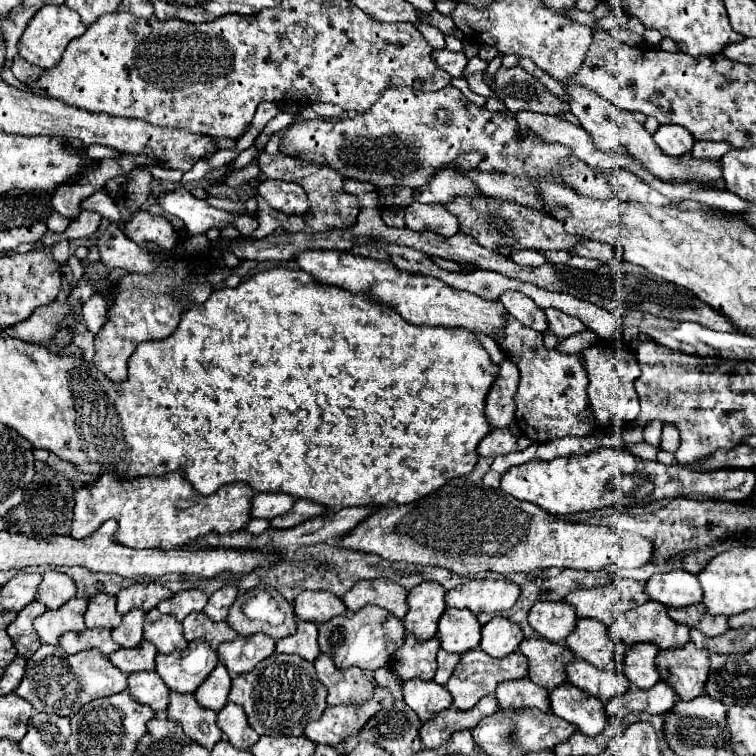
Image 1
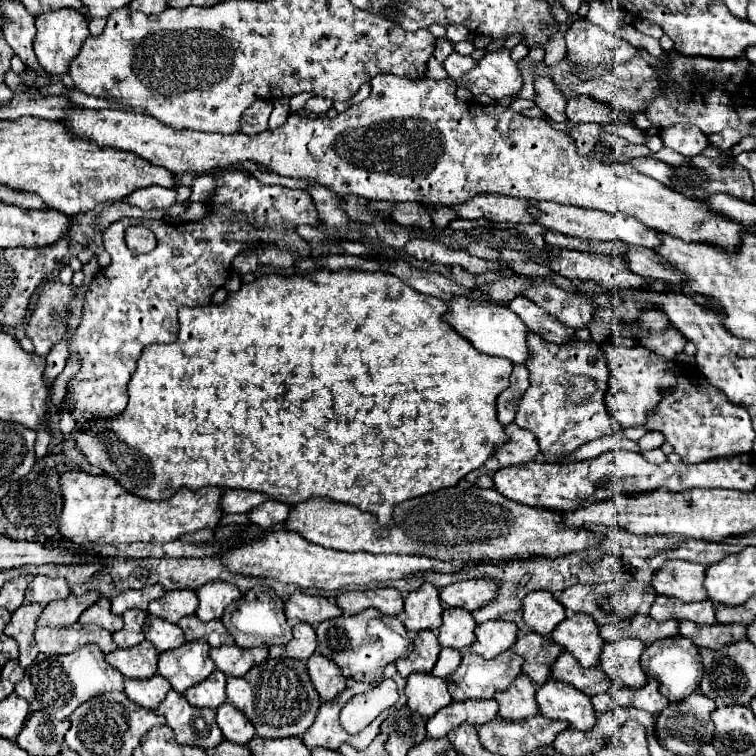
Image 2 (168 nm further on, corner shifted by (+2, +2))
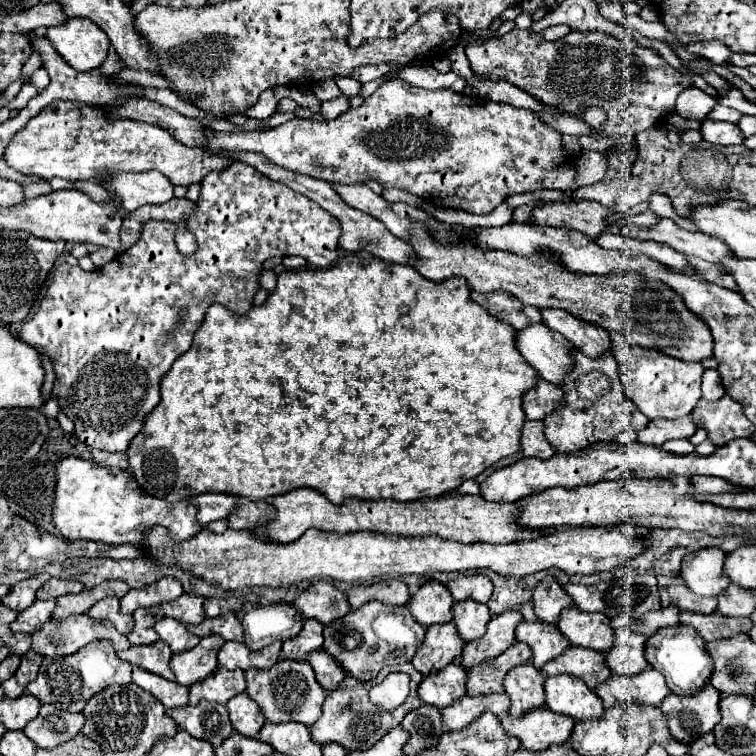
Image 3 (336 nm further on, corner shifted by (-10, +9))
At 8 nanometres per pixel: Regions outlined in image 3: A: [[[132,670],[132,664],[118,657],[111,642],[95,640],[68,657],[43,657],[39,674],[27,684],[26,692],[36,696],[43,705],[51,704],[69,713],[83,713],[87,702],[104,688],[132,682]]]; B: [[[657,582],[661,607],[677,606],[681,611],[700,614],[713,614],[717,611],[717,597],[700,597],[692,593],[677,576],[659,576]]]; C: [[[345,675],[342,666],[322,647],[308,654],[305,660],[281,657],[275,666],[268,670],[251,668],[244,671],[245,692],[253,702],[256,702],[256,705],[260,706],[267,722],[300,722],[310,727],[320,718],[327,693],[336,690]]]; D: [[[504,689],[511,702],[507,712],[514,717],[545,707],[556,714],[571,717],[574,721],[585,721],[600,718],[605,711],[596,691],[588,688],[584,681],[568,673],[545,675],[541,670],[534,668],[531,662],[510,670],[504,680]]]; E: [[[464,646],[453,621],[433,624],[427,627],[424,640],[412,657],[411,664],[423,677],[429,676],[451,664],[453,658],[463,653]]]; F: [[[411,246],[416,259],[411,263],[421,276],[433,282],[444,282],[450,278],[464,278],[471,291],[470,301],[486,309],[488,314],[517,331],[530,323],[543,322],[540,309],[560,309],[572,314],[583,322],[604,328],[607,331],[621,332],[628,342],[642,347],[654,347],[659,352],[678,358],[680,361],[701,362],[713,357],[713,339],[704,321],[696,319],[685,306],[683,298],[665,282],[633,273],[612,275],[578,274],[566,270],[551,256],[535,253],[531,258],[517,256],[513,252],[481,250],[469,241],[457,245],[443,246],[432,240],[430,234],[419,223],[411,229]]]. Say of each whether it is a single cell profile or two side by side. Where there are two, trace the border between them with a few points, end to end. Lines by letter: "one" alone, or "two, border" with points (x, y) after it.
A: one
B: one
C: two, border (305, 658), (315, 675), (315, 680), (327, 692)
D: two, border (547, 675), (542, 684), (545, 706)
E: one
F: two, border (471, 291), (505, 290), (517, 296), (525, 304), (534, 305), (539, 309)

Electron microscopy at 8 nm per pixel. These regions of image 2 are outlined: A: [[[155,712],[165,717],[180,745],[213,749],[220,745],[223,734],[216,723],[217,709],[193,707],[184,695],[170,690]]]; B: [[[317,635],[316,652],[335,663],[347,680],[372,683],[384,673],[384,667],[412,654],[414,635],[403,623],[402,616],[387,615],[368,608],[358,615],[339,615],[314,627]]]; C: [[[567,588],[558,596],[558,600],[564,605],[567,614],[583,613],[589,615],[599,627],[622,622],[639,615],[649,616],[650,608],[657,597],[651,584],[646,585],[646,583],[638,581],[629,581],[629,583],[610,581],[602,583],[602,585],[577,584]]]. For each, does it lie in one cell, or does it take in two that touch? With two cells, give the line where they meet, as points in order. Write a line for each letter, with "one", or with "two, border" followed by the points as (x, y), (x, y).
A: one
B: one
C: one

